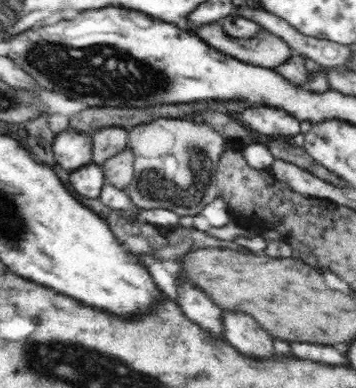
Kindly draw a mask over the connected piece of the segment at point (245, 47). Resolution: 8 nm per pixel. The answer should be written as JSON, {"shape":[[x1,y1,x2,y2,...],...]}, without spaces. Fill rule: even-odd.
{"shape":[[209,22,207,25,187,31,199,36,201,40,221,53,267,69,274,69,275,65,283,65,293,55,293,48,281,36,263,27,249,39,229,37,223,31,220,22]]}

